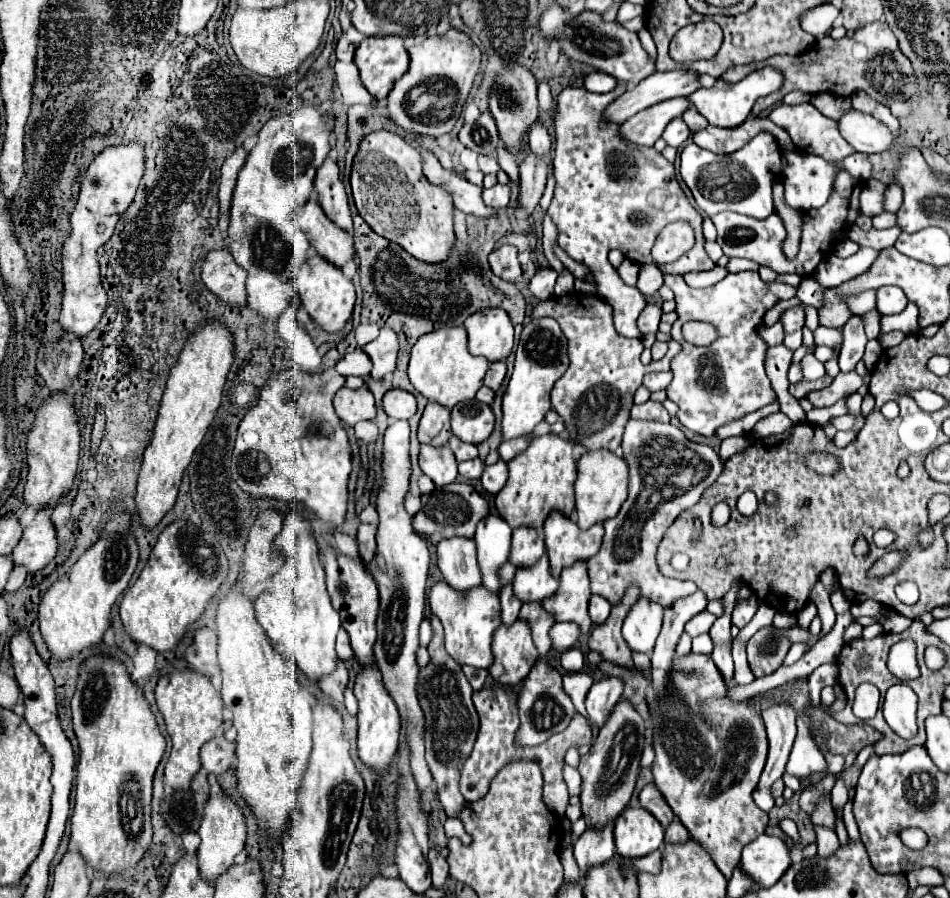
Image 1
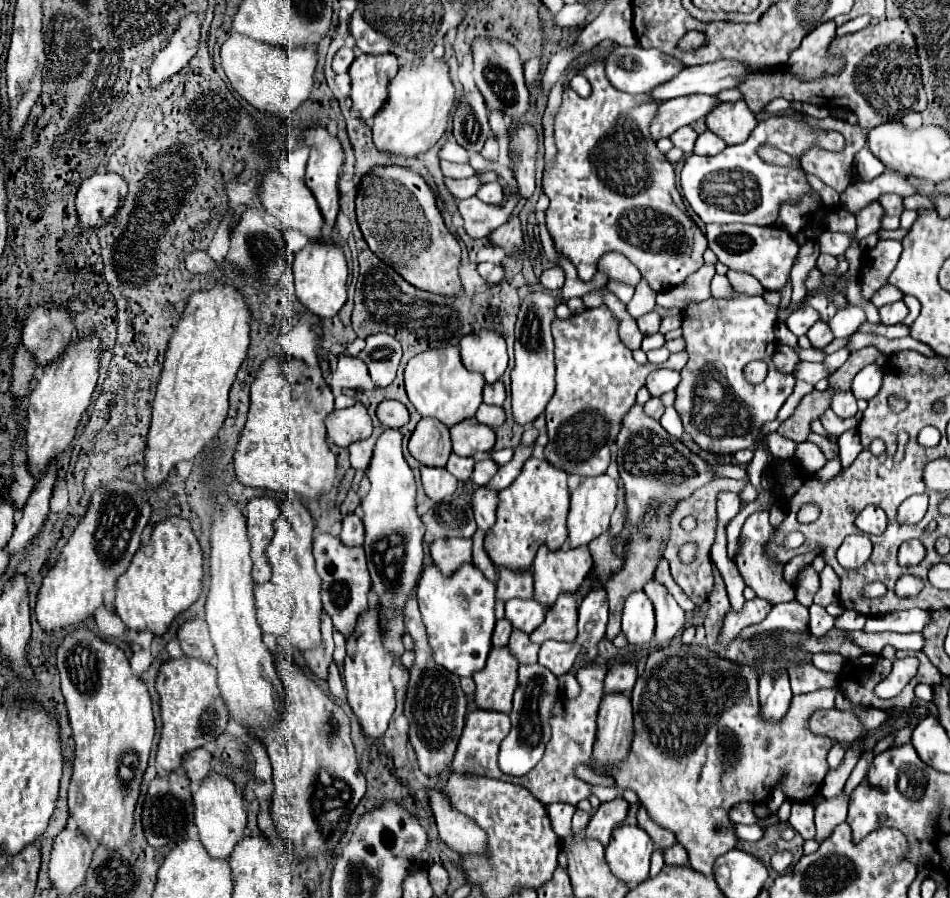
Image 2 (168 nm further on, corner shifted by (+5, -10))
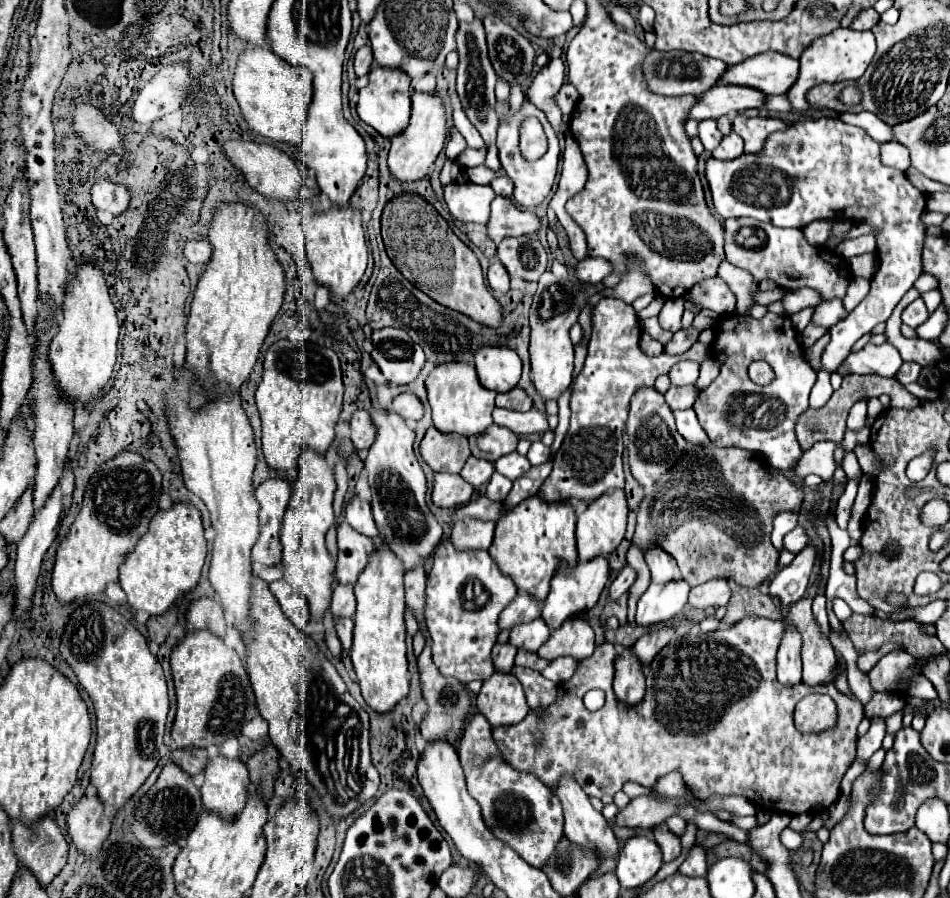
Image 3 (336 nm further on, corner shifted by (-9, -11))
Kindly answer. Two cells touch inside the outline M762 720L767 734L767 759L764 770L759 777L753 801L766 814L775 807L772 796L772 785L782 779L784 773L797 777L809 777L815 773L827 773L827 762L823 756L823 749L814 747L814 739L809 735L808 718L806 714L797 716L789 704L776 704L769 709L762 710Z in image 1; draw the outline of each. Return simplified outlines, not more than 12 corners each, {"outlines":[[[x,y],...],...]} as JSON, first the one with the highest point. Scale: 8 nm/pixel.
{"outlines":[[[789,704],[761,713],[767,759],[753,801],[767,814],[770,789],[785,773],[797,737]],[[806,714],[797,718],[797,737],[785,773],[827,773],[823,749],[814,747]]]}

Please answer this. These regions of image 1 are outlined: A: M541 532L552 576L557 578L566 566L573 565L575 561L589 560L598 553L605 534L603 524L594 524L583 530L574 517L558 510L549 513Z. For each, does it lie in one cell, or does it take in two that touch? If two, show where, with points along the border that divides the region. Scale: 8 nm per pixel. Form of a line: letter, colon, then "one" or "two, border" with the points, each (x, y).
A: one

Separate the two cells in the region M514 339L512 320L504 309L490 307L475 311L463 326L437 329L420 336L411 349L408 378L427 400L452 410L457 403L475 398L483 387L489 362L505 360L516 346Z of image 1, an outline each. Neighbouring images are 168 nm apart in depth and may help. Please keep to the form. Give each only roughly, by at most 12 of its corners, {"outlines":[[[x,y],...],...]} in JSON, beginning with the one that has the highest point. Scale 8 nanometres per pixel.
{"outlines":[[[501,307],[465,319],[468,351],[488,362],[516,346],[512,320]],[[466,329],[420,336],[407,374],[418,393],[452,410],[483,387],[486,357]]]}

